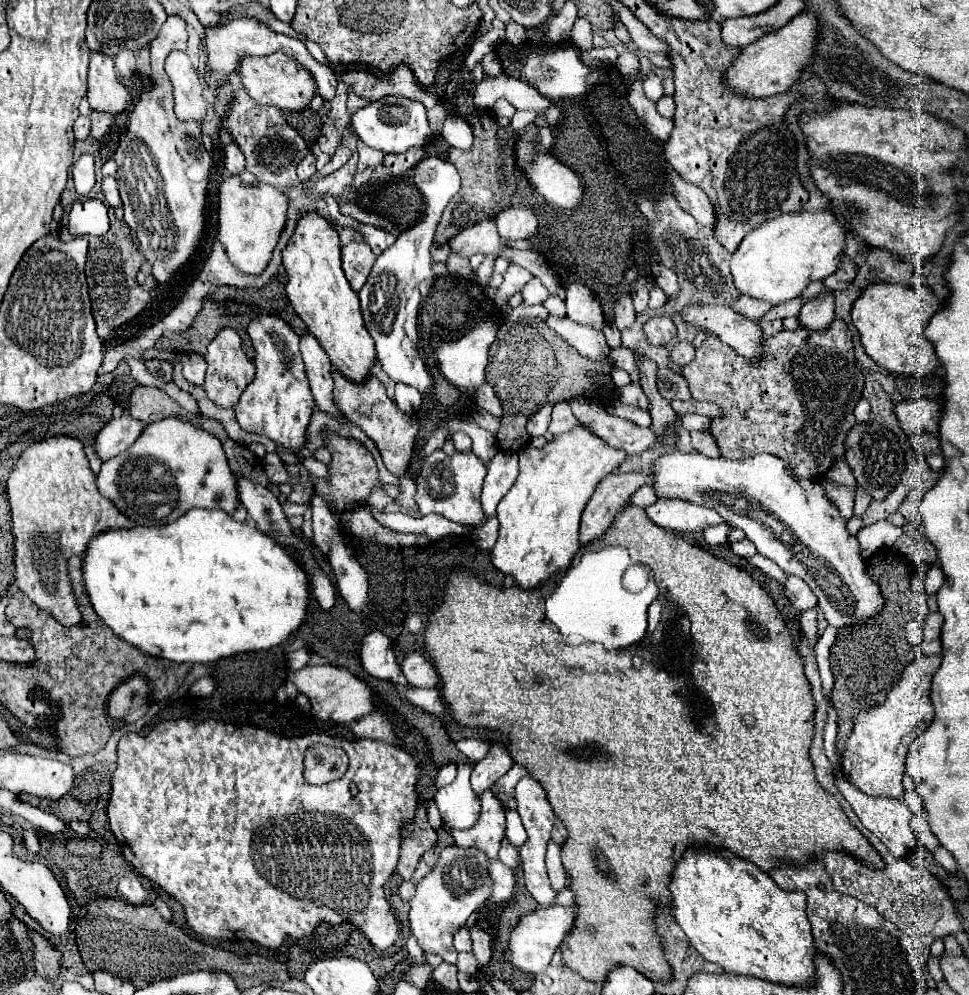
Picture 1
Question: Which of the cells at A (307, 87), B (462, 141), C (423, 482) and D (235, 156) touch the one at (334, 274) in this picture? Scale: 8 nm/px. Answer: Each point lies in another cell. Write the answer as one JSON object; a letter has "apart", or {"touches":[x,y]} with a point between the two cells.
{"A":"apart","B":"apart","C":"apart","D":"apart"}

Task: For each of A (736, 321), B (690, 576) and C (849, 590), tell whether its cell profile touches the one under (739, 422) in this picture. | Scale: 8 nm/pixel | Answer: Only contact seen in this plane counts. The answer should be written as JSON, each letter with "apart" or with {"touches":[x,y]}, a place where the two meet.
{"A":{"touches":[735,349]},"B":"apart","C":{"touches":[764,453]}}

